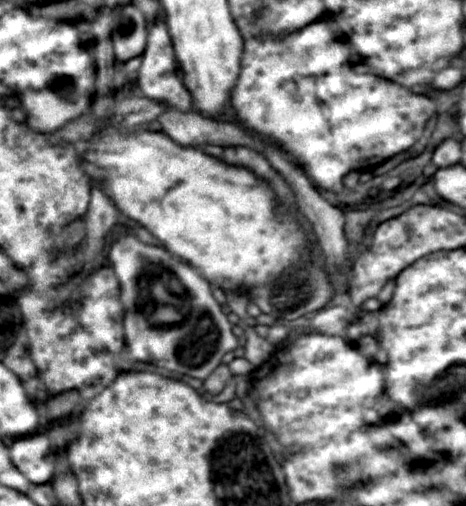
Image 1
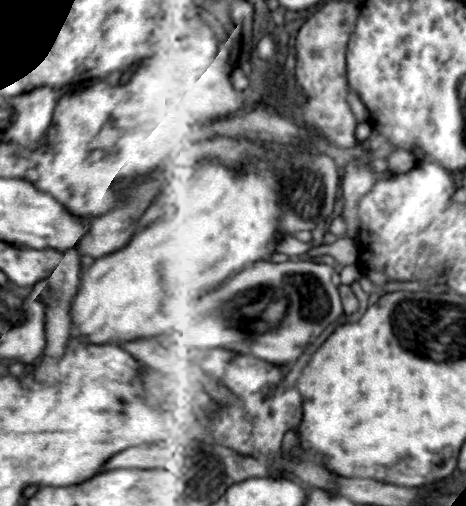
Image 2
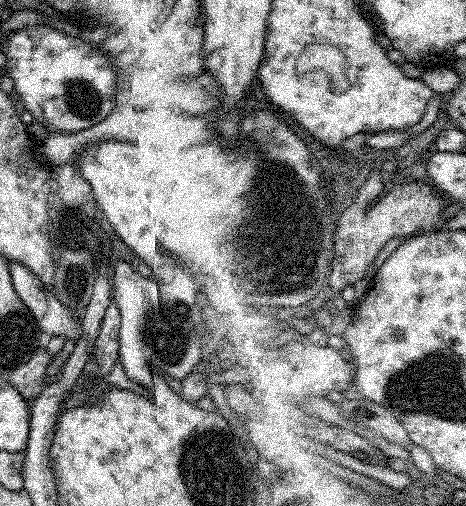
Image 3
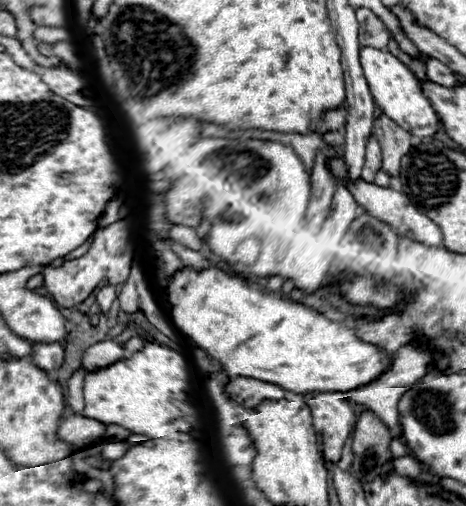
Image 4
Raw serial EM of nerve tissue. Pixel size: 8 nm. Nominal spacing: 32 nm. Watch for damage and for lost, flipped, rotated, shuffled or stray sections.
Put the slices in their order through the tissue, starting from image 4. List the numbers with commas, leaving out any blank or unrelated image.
4, 3, 2, 1

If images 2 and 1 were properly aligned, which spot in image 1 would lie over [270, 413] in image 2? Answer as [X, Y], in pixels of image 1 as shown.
[82, 362]

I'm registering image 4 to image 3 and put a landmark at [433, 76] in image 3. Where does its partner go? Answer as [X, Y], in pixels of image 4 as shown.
[86, 432]

